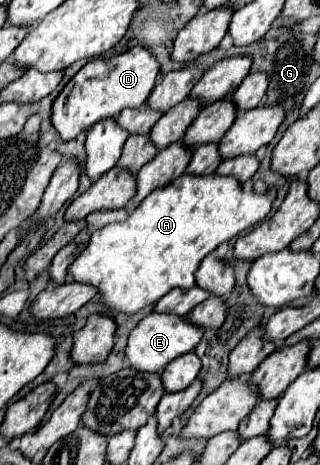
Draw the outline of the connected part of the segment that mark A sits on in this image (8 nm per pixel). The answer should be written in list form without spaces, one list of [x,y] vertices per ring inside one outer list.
[[[183,173],[169,185],[155,189],[151,195],[139,203],[139,207],[121,223],[111,223],[91,235],[85,251],[75,259],[69,267],[67,281],[87,283],[95,287],[101,295],[101,301],[107,309],[117,313],[135,315],[147,305],[159,301],[171,289],[187,289],[195,285],[195,271],[199,263],[215,251],[221,243],[239,237],[243,231],[251,229],[255,223],[263,221],[271,211],[271,203],[275,199],[275,191],[267,191],[263,195],[249,191],[245,193],[235,177],[221,177],[217,173],[211,175],[187,175]]]

